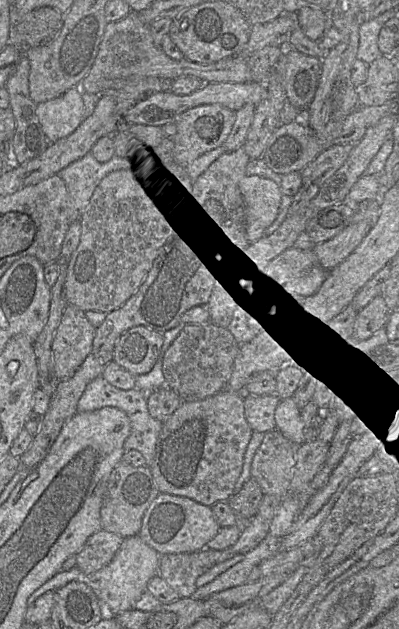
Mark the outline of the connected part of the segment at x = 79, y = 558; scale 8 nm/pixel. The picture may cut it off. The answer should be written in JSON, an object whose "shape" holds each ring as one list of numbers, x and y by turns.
{"shape":[[99,530,91,535,76,557,76,567,83,576,89,576,108,565,124,538,118,534]]}

